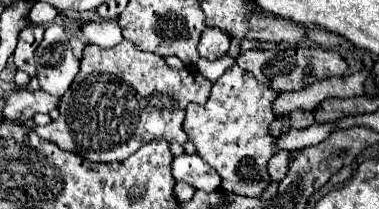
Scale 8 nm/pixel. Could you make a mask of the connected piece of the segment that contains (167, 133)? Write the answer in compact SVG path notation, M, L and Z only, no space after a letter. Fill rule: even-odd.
M129 41L109 49L87 45L81 71L59 101L59 119L45 127L35 125L33 131L89 161L123 161L153 139L187 143L189 137L183 131L185 107L187 103L203 105L209 91L211 83L193 67L171 69L163 57L139 51Z

